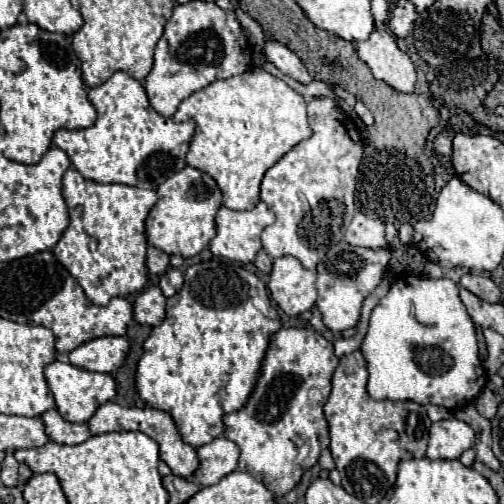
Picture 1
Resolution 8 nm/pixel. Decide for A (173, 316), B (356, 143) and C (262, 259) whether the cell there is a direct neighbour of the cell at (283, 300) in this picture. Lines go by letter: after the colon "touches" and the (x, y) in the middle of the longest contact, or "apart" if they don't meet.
A: touches (272, 300)
B: touches (296, 259)
C: touches (272, 266)

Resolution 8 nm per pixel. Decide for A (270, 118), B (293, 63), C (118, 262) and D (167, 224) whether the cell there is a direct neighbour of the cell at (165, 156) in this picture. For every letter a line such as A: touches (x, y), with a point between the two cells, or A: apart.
A: touches (192, 136)
B: apart
C: touches (110, 182)
D: touches (172, 175)

